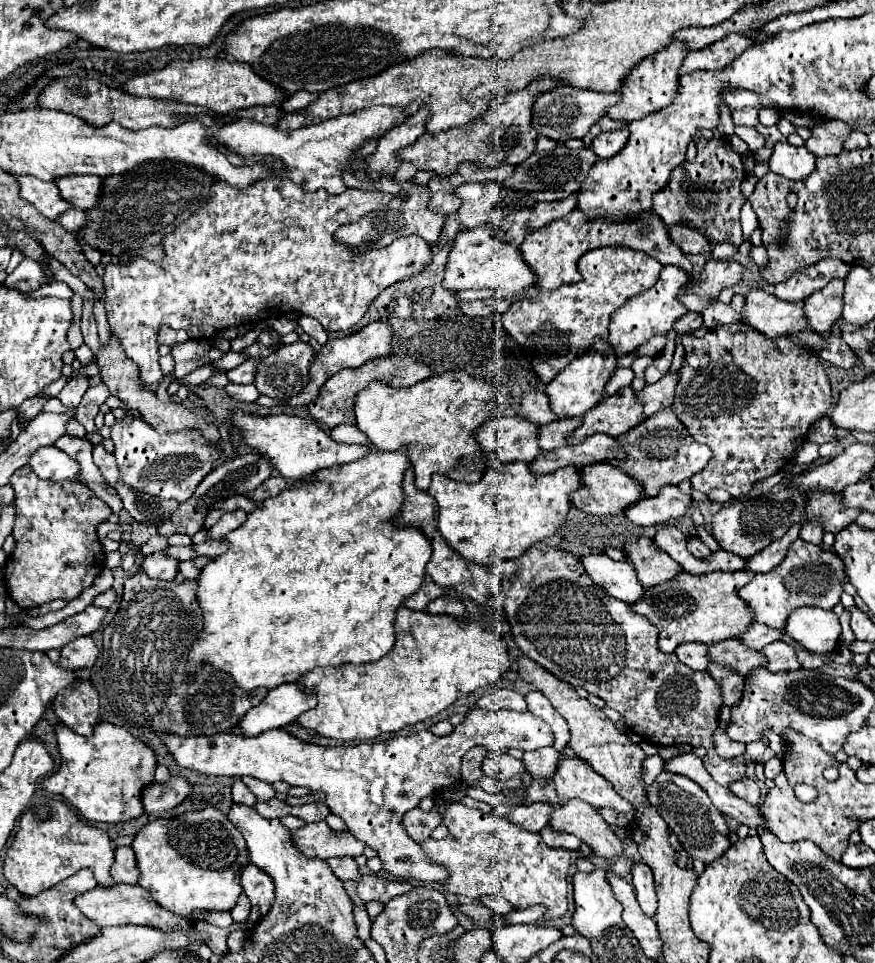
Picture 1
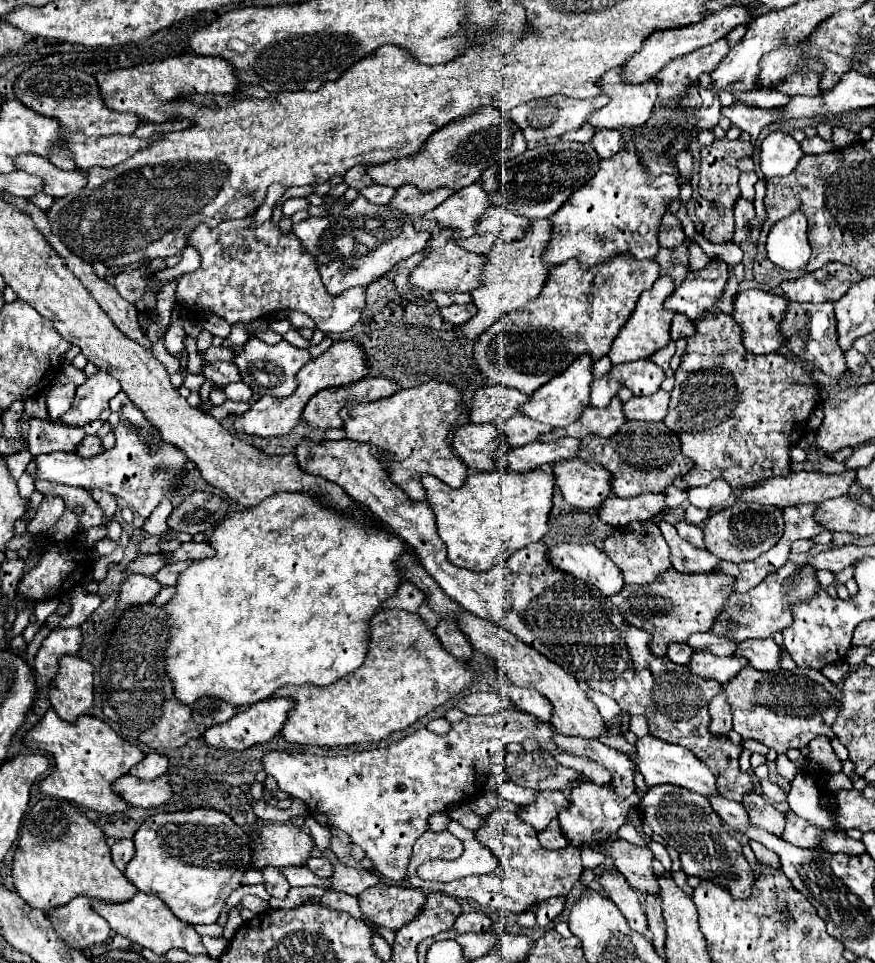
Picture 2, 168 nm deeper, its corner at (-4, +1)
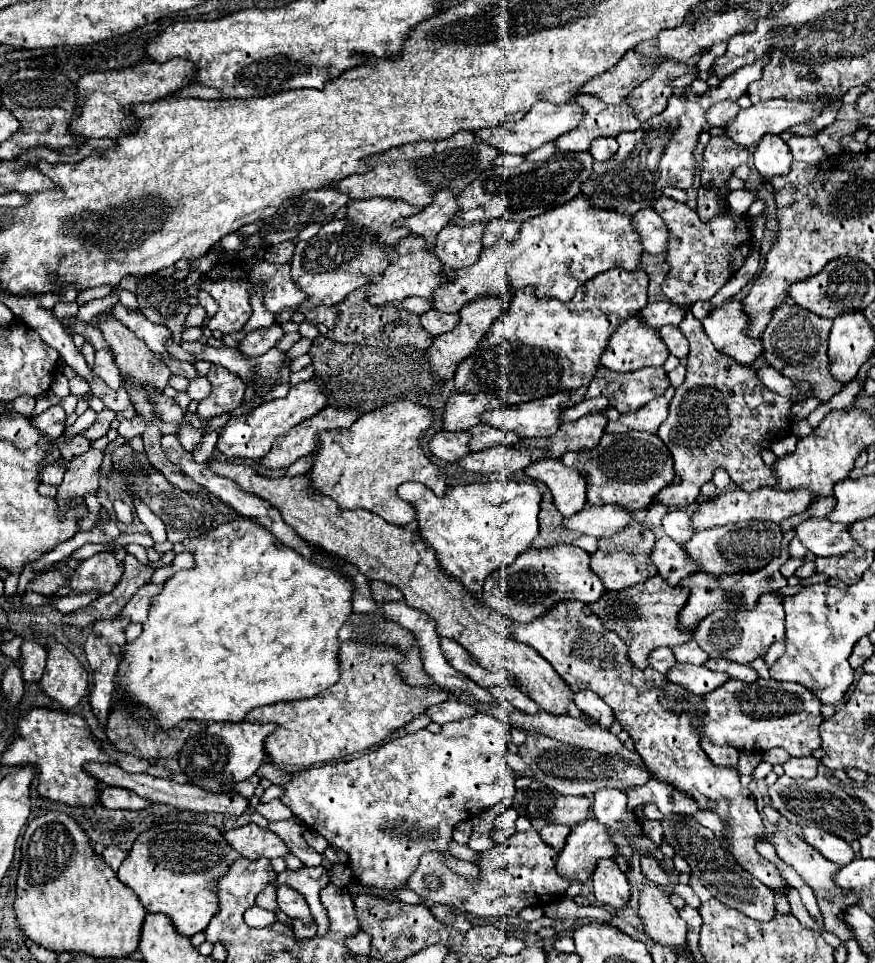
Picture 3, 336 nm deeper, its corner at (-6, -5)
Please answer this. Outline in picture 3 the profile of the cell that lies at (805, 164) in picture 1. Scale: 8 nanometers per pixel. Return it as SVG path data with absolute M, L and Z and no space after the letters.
M765 135L755 153L755 167L761 173L761 177L765 179L765 187L771 187L771 179L775 175L787 175L787 171L791 171L791 163L793 163L793 155L791 149L787 147L787 143L779 137L779 135Z

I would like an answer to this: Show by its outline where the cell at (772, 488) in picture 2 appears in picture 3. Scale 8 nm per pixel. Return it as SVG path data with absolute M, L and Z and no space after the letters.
M763 487L759 491L743 491L743 489L735 489L735 491L727 491L721 493L709 501L705 501L701 505L701 509L693 515L693 527L695 529L707 529L707 527L715 527L715 525L729 525L729 523L739 523L739 521L747 521L747 519L759 519L759 521L773 521L773 523L781 523L793 515L801 515L805 513L811 503L815 501L815 497L809 491L803 489L795 489L795 491L779 491L779 489L771 489L771 487Z

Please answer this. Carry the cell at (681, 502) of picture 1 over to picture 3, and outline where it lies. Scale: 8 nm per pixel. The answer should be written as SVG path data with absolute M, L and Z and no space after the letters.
M589 507L577 515L565 519L565 527L593 537L607 537L623 531L635 519L633 511L623 511L623 507Z

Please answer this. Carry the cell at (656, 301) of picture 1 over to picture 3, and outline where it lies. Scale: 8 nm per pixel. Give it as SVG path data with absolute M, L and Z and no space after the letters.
M641 317L627 319L611 335L601 357L601 365L611 371L637 371L643 367L659 367L667 361L669 351L659 339L659 331L647 327Z

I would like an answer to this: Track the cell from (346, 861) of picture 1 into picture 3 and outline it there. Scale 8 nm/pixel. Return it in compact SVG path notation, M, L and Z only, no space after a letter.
M317 865L317 867L303 867L299 871L289 871L285 869L283 873L277 875L275 879L275 885L279 883L285 883L285 885L291 885L293 889L297 889L305 901L309 903L311 907L311 913L313 913L313 919L317 921L317 935L323 935L329 927L329 917L327 917L327 911L325 907L321 905L319 901L319 891L329 885L329 875L327 875L327 869L323 865Z

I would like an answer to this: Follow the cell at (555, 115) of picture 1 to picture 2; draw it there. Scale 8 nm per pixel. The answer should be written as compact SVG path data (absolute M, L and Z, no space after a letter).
M553 95L553 97L545 97L545 99L537 99L537 101L529 101L525 105L519 105L515 109L511 109L507 113L507 117L523 131L525 141L541 141L541 139L559 137L559 135L563 135L567 131L575 131L575 129L583 127L587 123L589 113L601 109L605 105L605 101L609 101L605 95L597 95L593 99L583 99L583 101Z

